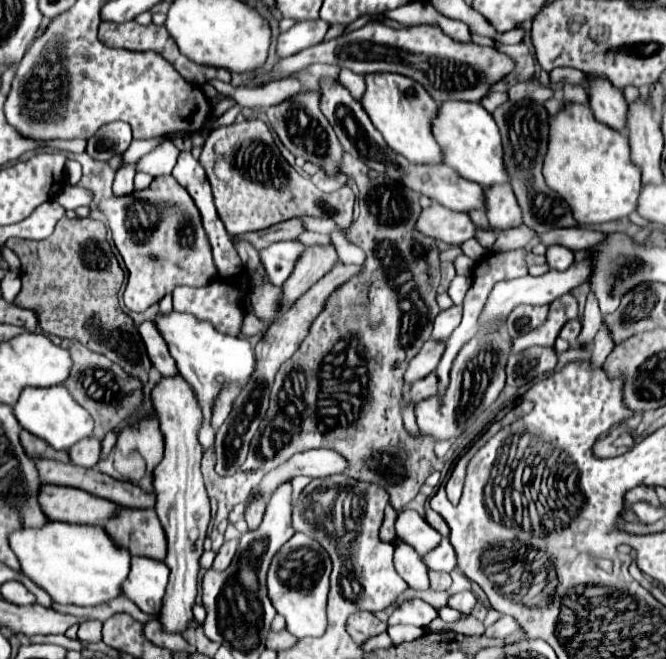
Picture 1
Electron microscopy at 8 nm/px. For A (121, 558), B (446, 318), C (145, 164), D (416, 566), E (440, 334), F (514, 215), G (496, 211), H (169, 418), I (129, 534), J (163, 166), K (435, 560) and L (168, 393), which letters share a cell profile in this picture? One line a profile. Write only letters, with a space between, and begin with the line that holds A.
A
B E
C J
D
F G
H L
I
K

